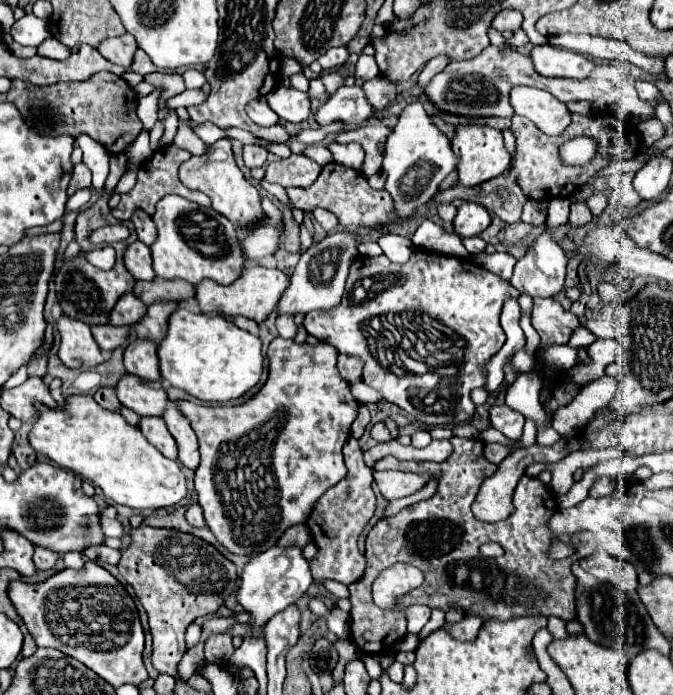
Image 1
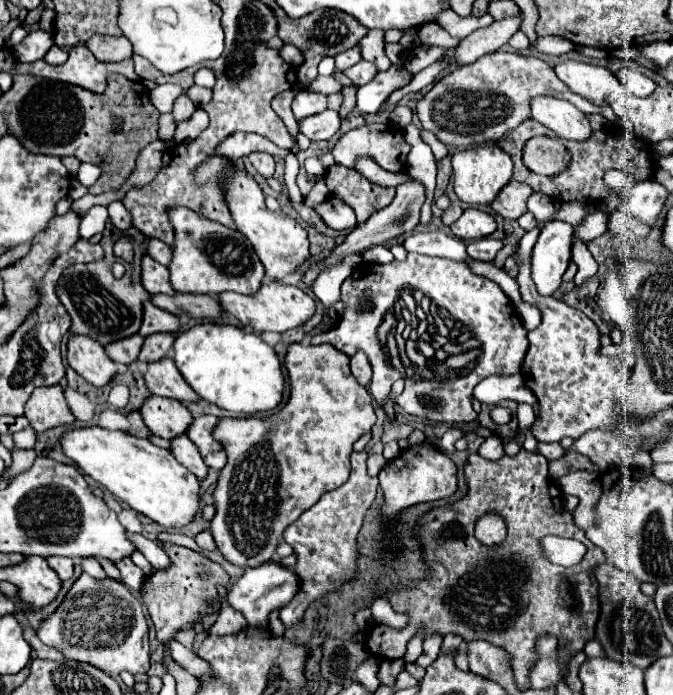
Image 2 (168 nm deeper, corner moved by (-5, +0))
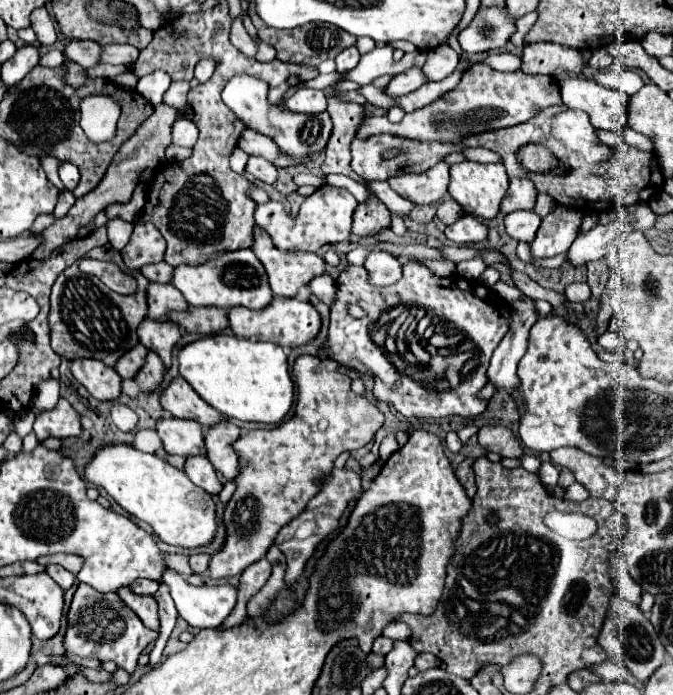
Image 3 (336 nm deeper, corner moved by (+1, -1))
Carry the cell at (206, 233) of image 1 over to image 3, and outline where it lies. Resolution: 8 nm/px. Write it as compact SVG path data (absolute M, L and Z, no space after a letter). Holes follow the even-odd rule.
M236 249L236 251L222 251L212 255L200 265L178 265L174 269L172 281L170 281L190 305L194 307L234 307L244 305L250 309L262 309L270 303L274 293L270 291L266 271L258 257L250 249Z

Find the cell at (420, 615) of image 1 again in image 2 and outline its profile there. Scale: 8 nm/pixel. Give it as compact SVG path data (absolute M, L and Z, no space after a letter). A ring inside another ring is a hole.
M414 636L408 644L408 654L404 656L404 664L410 664L410 662L416 662L416 658L422 654L422 640L420 636Z

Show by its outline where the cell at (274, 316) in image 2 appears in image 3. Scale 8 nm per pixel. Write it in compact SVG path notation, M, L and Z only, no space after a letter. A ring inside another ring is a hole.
M274 297L260 311L252 311L242 305L230 307L228 319L230 319L230 327L236 337L270 341L270 343L276 343L284 349L306 345L320 331L320 313L316 311L316 307L310 301L298 301L296 297Z

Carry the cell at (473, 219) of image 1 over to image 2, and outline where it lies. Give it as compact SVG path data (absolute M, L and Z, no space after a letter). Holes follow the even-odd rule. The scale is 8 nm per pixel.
M468 208L450 228L460 240L478 240L496 232L496 220L484 210Z

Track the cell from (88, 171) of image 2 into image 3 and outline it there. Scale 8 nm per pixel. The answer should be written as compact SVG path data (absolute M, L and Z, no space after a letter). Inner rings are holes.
M62 163L58 169L58 175L60 175L60 179L68 191L74 191L74 187L80 181L80 171L74 163Z

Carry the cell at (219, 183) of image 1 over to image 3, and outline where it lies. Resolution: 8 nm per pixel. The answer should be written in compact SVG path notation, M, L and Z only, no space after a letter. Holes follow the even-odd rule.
M258 225L252 233L254 255L260 259L268 273L268 283L274 295L294 297L302 285L312 277L324 273L324 261L316 253L308 251L280 251L270 235Z

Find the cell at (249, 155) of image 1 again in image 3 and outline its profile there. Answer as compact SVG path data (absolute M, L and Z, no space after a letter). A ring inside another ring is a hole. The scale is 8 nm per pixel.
M250 157L248 165L246 165L246 173L258 181L264 181L264 183L274 183L278 177L276 167L262 157Z

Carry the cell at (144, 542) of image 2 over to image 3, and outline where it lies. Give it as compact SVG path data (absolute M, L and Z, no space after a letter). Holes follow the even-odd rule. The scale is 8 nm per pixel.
M170 567L164 569L162 583L170 587L170 595L176 603L178 615L188 625L198 629L218 627L230 615L238 601L238 587L194 587L186 583L184 577Z

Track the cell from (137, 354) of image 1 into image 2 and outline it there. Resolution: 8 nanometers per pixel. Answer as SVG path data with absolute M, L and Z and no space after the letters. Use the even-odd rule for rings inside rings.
M164 358L164 360L148 364L144 378L146 378L150 392L156 396L172 398L182 404L192 404L192 402L200 400L200 396L194 394L194 390L188 386L188 382L176 370L176 364L172 358Z

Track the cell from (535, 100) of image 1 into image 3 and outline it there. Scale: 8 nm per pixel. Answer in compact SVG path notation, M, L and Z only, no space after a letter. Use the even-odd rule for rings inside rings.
M566 109L554 115L552 119L552 135L562 141L568 149L582 155L588 163L598 163L602 159L610 159L614 151L608 145L602 145L594 133L594 127L586 113Z

